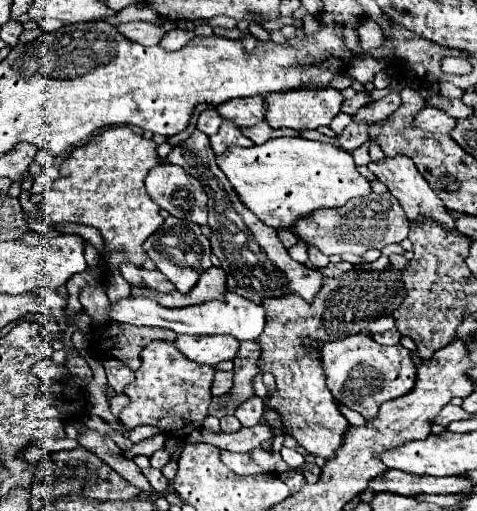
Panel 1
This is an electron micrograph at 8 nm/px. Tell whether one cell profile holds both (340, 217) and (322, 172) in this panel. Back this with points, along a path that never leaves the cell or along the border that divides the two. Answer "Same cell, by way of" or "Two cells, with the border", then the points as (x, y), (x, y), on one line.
Two cells, with the border (299, 220), (306, 219), (306, 216), (314, 215), (317, 211), (322, 211), (323, 209), (341, 208), (350, 200), (368, 196), (368, 194), (373, 192)

